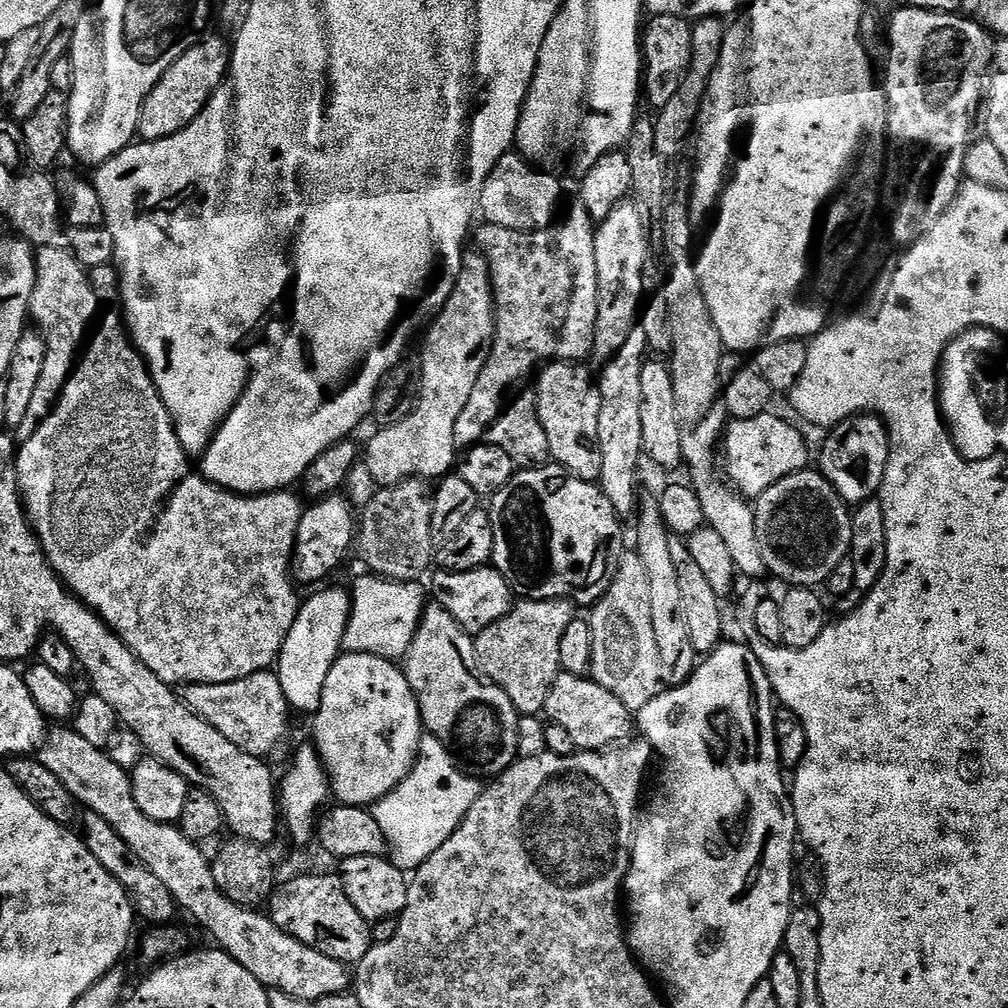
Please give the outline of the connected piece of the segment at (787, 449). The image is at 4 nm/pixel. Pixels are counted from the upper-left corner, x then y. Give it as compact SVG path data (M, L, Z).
M767 411L758 414L758 418L732 420L724 430L722 468L731 487L745 498L760 496L774 482L809 467L808 444L803 434L790 421L772 415Z

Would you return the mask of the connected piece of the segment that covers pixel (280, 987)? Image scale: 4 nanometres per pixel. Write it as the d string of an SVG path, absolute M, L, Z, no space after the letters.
M56 726L45 736L43 744L38 749L38 758L42 762L42 766L46 766L46 770L50 770L50 774L54 774L54 778L58 778L58 782L62 782L62 786L66 786L66 790L70 790L70 794L81 809L98 814L98 818L110 822L110 826L114 826L114 830L118 830L122 842L126 842L126 846L130 846L130 850L134 850L134 854L138 854L138 858L146 866L146 870L150 870L150 874L155 874L162 882L162 886L166 886L166 890L170 890L177 905L183 911L185 908L220 943L217 944L219 951L234 958L234 962L238 962L238 966L246 966L250 970L250 974L254 974L254 978L258 978L258 982L262 982L265 988L282 996L309 1002L349 991L349 965L338 962L334 958L326 958L326 954L318 954L318 950L298 942L298 938L286 934L272 921L271 916L263 911L240 908L234 902L230 902L230 898L226 898L226 894L222 894L222 890L218 890L218 882L214 882L212 865L202 856L197 841L182 835L176 824L163 824L154 818L146 818L146 814L142 814L142 810L138 810L138 802L134 802L129 769L114 762L105 749L90 746L90 742L86 742L86 738L82 738L71 726Z

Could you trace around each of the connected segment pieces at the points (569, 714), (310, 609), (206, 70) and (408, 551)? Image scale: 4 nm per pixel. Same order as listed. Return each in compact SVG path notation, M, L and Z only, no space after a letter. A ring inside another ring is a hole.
M563 670L554 678L542 712L544 716L549 716L547 719L551 723L562 726L570 734L574 743L576 743L577 749L586 752L608 750L613 746L619 745L621 742L629 739L628 731L631 728L633 731L634 728L633 713L629 712L626 706L622 706L622 701L619 698L614 698L614 694L610 694L610 690L606 690L606 686L598 686L598 682L587 675L575 676Z
M345 587L326 588L301 603L274 665L282 692L295 713L298 711L314 716L321 708L322 690L325 689L327 675L343 651L351 609L351 593Z
M209 34L200 43L195 44L166 74L162 74L160 81L150 90L145 98L140 115L140 130L138 133L141 141L161 140L178 134L198 114L202 114L205 104L224 83L228 69L232 66L232 44L224 41L222 37Z
M403 480L389 488L377 487L370 502L363 505L354 548L371 575L407 584L429 575L434 564L432 494L427 480Z

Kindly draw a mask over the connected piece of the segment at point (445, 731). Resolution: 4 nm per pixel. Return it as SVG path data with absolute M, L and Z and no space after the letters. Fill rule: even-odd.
M440 604L425 607L402 667L420 707L423 731L442 742L461 772L488 782L516 763L522 717L508 695L478 666L475 639Z

